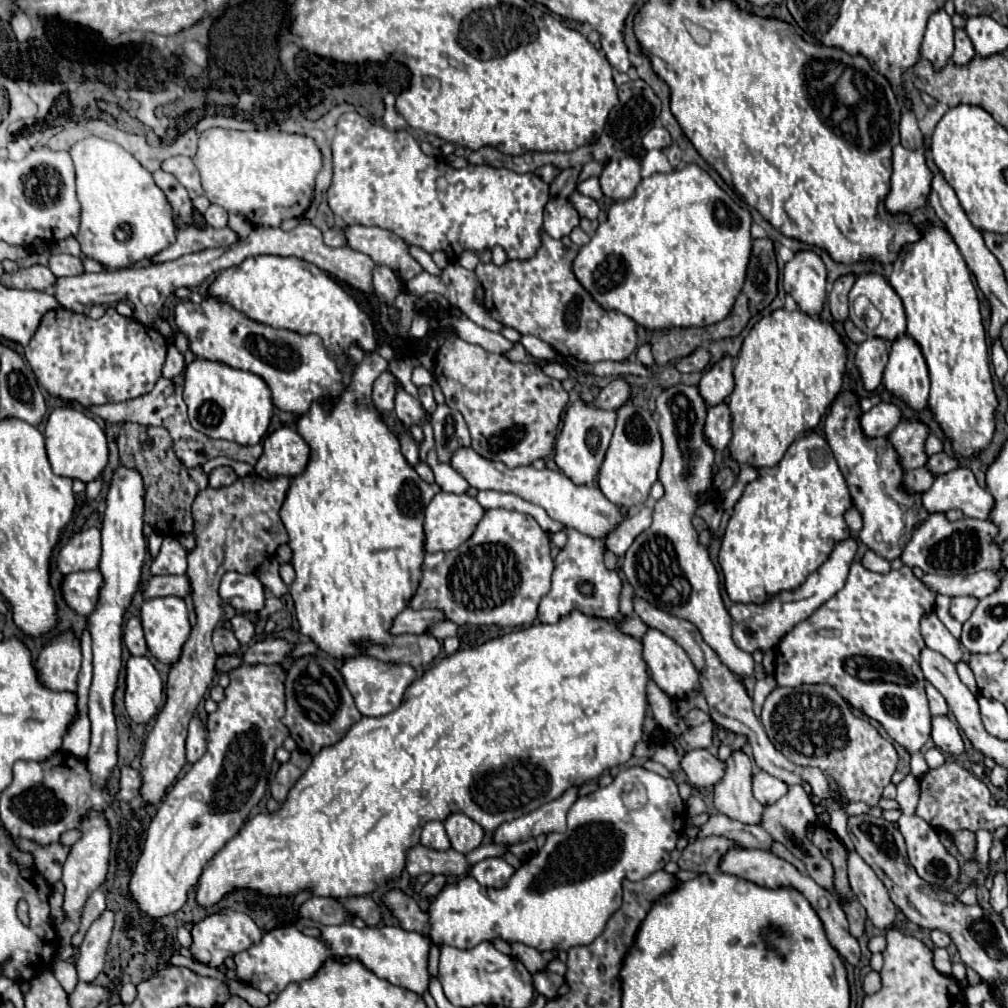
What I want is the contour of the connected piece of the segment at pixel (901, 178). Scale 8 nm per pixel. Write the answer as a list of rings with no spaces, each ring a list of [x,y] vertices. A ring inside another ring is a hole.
[[[896,145],[892,161],[892,189],[884,199],[884,207],[892,215],[910,215],[926,205],[930,193],[932,171],[926,167],[926,149],[904,149],[902,145]]]

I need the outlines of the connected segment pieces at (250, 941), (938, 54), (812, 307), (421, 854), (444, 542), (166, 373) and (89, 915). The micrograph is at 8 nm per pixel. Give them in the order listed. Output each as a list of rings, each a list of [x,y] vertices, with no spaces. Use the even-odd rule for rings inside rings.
[[[220,909],[218,913],[208,915],[200,923],[194,923],[190,933],[192,933],[190,943],[192,959],[206,963],[210,967],[220,967],[226,957],[234,957],[234,953],[250,949],[250,945],[256,945],[262,939],[262,929],[252,921],[252,917],[234,909]]]
[[[938,9],[928,17],[928,27],[920,47],[920,55],[940,69],[950,61],[952,51],[954,51],[954,27],[950,15],[944,9]]]
[[[798,251],[784,267],[784,289],[808,315],[818,315],[826,301],[826,265],[814,251]]]
[[[418,843],[406,851],[406,871],[412,877],[420,873],[462,875],[468,871],[468,861],[462,853],[454,849],[438,851],[438,849],[426,849],[422,843]]]
[[[440,491],[432,497],[430,505],[426,507],[424,515],[424,551],[426,553],[436,553],[436,551],[452,551],[464,541],[470,539],[474,533],[478,521],[482,519],[484,509],[478,505],[474,497],[468,495],[456,495],[456,493],[446,493]]]
[[[166,359],[164,369],[162,369],[162,377],[172,379],[178,373],[182,373],[182,369],[184,369],[184,359]]]
[[[94,891],[86,905],[82,907],[82,917],[80,917],[80,927],[77,933],[72,938],[72,946],[77,948],[81,945],[86,932],[90,925],[102,915],[102,911],[106,909],[106,903],[104,903],[104,893],[102,891]]]

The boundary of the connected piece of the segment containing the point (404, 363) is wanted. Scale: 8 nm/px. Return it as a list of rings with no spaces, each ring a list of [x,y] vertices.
[[[409,359],[405,360],[391,360],[389,363],[390,372],[398,379],[398,381],[403,385],[403,389],[418,398],[418,388],[412,383],[411,376],[414,366]]]

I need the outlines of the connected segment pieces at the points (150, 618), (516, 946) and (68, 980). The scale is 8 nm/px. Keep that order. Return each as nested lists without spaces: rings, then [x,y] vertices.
[[[156,597],[142,605],[142,627],[150,653],[162,663],[176,663],[190,635],[188,609],[180,597]]]
[[[510,943],[510,947],[512,947],[512,957],[516,957],[518,961],[522,961],[522,965],[530,973],[546,969],[546,961],[542,959],[540,951],[536,951],[534,947],[528,947],[528,945],[522,945],[522,943]]]
[[[56,959],[54,965],[52,965],[52,971],[54,971],[54,977],[58,979],[58,983],[64,987],[64,991],[66,991],[66,993],[72,993],[74,987],[76,987],[76,983],[78,983],[74,963],[72,963],[72,961]]]

